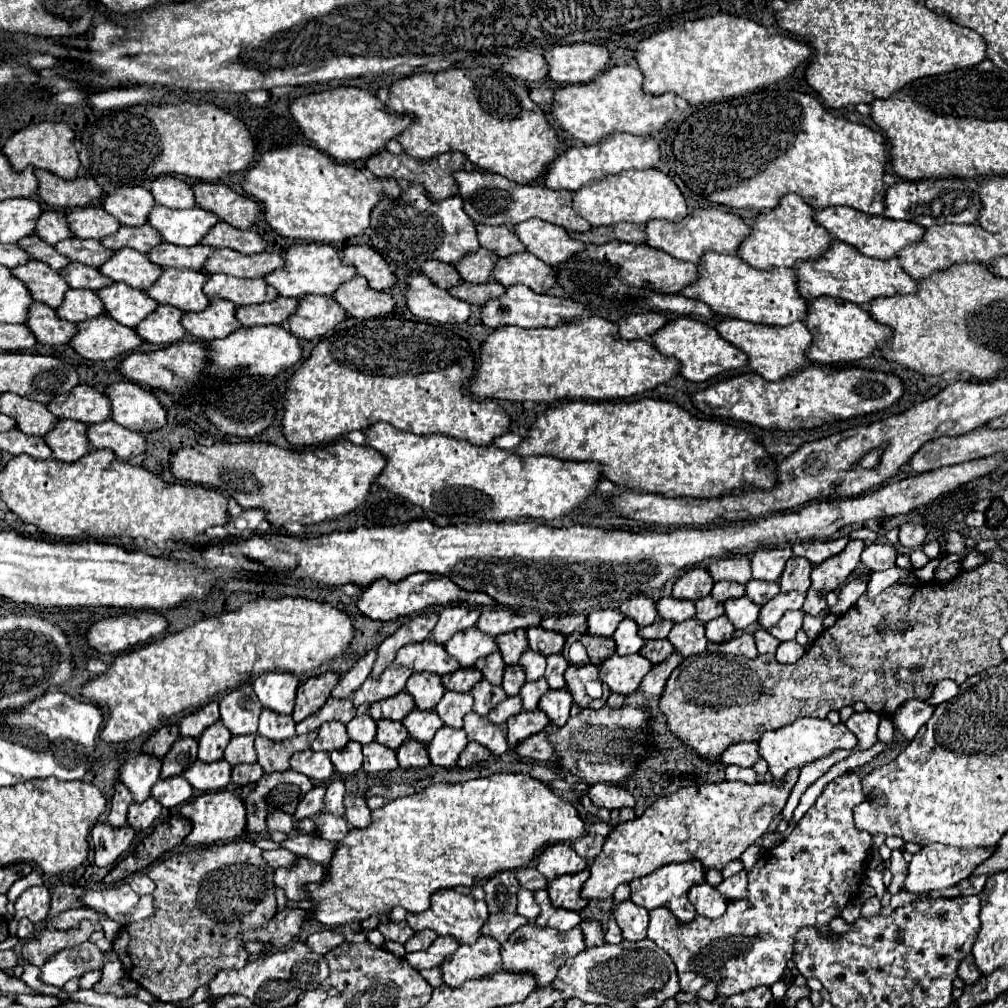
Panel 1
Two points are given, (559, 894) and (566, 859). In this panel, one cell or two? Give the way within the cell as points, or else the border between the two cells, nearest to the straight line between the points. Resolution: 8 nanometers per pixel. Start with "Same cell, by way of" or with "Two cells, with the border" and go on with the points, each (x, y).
Two cells, with the border (549, 881), (555, 880), (556, 878), (558, 878), (558, 876), (563, 876), (566, 874), (575, 874), (578, 872), (583, 872), (585, 869), (589, 869)

